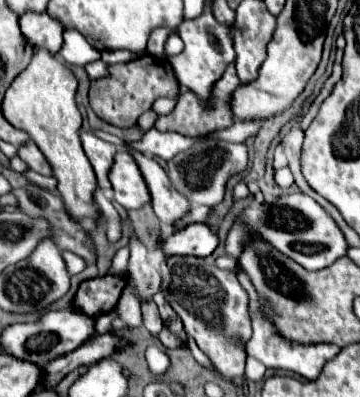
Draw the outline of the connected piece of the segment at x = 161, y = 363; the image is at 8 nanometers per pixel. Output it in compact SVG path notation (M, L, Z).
M149 346L147 352L145 352L145 356L147 356L147 362L149 362L149 370L151 370L155 376L157 376L157 374L163 374L163 372L167 370L169 358L167 358L167 354L165 354L163 350L159 350L157 346Z

